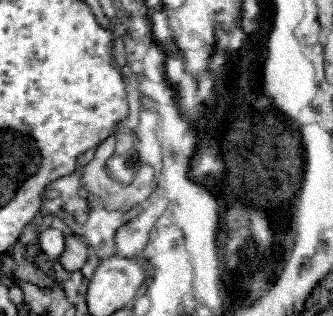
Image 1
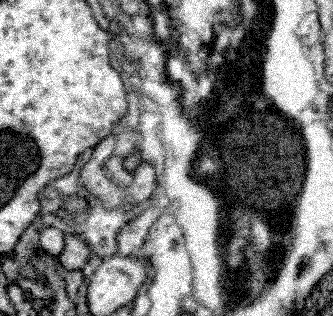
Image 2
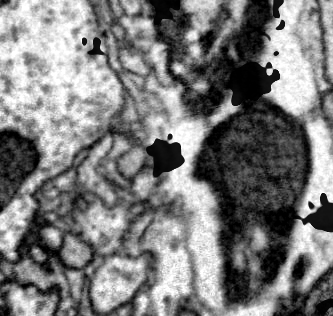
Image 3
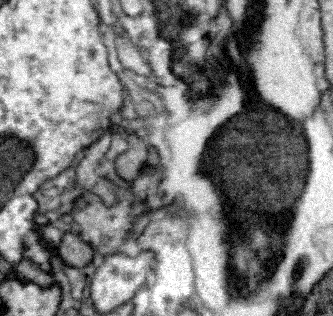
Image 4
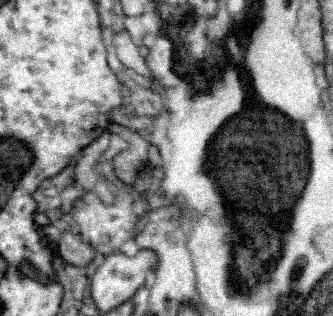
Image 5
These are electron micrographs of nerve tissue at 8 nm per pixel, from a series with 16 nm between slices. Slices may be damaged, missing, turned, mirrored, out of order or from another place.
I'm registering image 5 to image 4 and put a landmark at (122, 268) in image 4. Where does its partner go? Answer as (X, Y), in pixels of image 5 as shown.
(122, 268)

